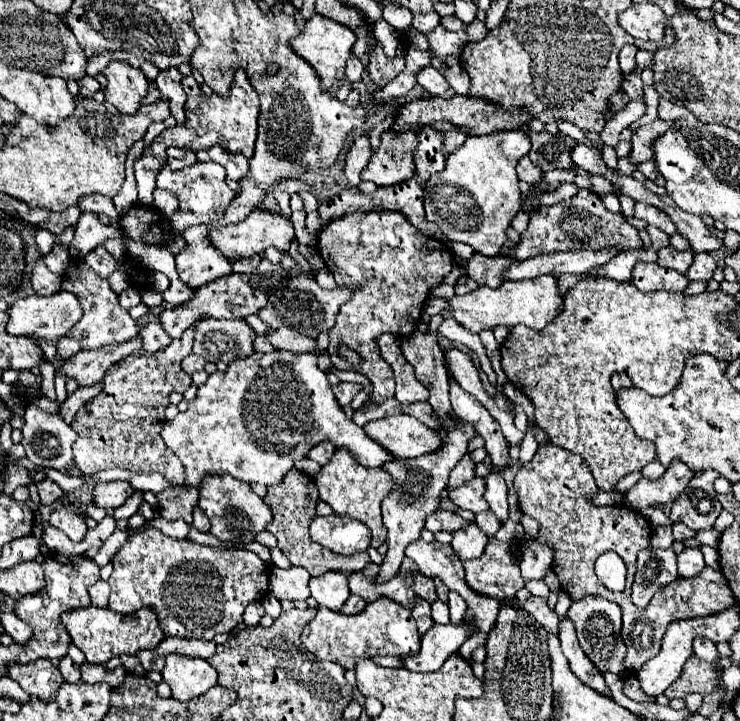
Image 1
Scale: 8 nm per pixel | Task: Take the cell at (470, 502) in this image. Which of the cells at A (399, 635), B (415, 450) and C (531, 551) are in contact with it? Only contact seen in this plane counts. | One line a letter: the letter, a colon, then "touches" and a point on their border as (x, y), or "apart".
A: apart
B: apart
C: apart

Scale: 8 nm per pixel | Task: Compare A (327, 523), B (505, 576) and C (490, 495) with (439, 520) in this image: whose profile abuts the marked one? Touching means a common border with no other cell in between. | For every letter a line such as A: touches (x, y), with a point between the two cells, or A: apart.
A: apart
B: apart
C: apart

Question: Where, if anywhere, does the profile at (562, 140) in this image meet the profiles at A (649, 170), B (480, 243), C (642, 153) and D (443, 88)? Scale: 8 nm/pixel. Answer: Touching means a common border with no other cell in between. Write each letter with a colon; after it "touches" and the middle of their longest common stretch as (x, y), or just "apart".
A: apart
B: touches (530, 143)
C: apart
D: apart

